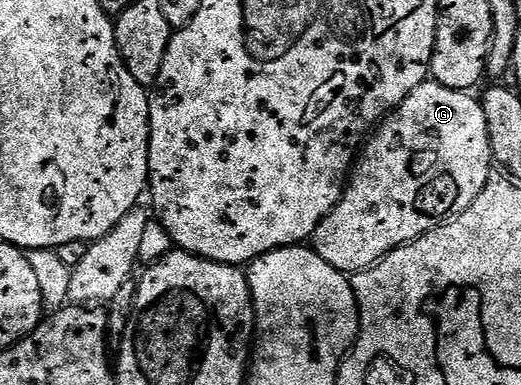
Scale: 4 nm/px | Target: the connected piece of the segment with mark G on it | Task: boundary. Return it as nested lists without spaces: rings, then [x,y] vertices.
[[[429,79],[423,81],[397,109],[392,110],[384,118],[379,128],[371,134],[370,140],[363,146],[362,156],[355,162],[350,184],[345,188],[342,199],[336,204],[334,211],[330,211],[330,215],[326,215],[326,219],[322,219],[322,223],[318,223],[318,227],[311,235],[311,248],[315,249],[317,255],[322,259],[326,259],[326,263],[330,263],[330,267],[334,267],[339,273],[345,275],[361,273],[362,270],[370,268],[371,265],[377,265],[387,253],[392,253],[398,247],[408,244],[409,241],[416,241],[422,235],[448,224],[452,218],[462,211],[466,211],[466,207],[470,207],[470,203],[474,203],[474,199],[478,199],[482,187],[486,187],[489,177],[493,176],[494,162],[490,147],[490,135],[486,127],[484,106],[477,98],[475,101],[472,96],[471,92],[463,89],[451,89]]]

